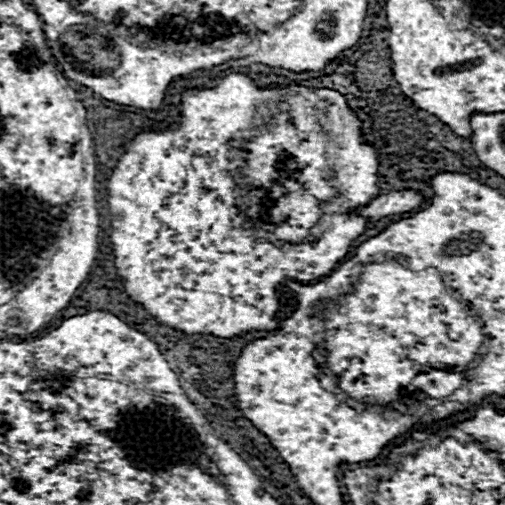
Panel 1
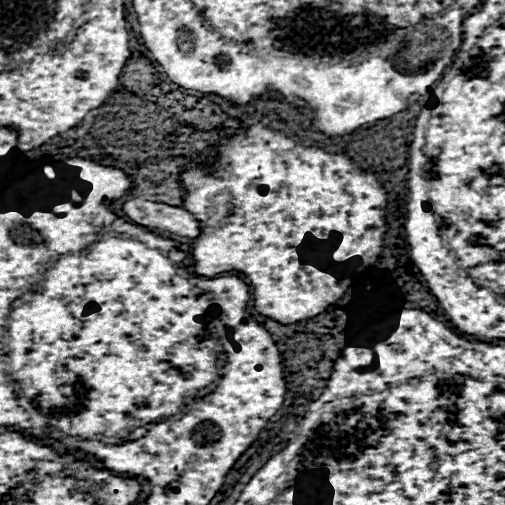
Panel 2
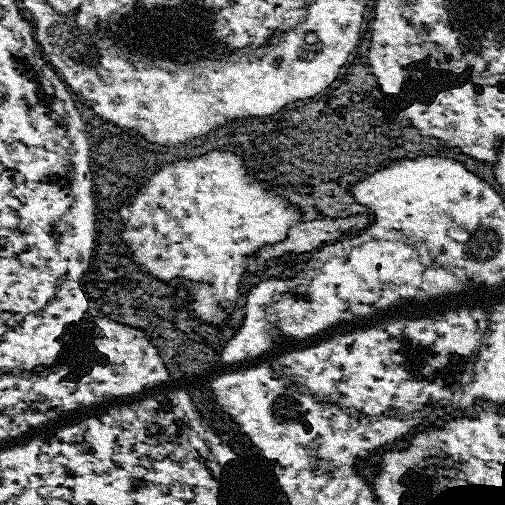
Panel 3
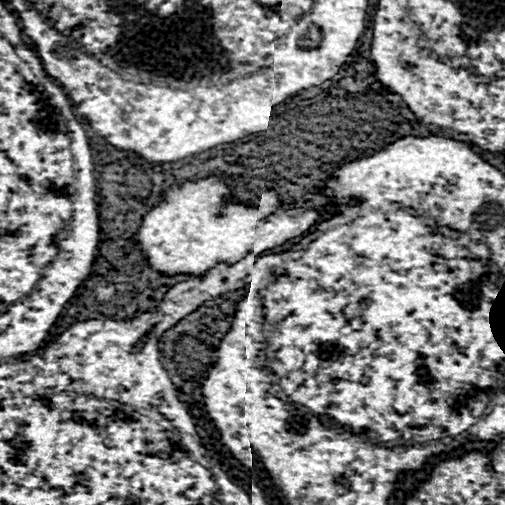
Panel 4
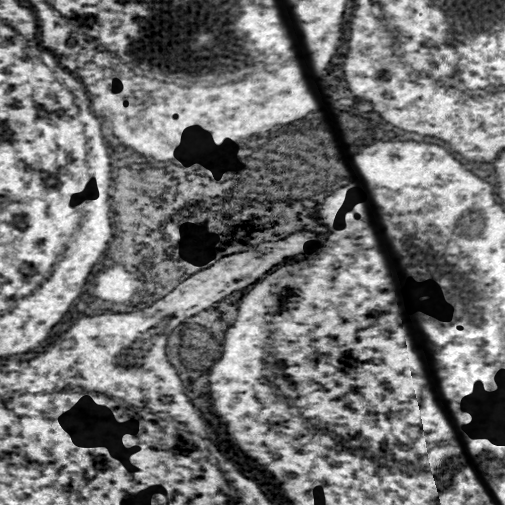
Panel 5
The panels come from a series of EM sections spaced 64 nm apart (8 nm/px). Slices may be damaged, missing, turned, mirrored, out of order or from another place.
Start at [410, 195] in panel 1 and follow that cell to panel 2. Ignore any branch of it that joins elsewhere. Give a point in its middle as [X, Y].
[178, 222]

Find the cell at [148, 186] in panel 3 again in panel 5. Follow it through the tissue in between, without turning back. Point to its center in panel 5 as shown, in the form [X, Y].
[174, 234]

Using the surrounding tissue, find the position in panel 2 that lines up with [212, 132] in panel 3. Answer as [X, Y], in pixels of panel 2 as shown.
[288, 131]

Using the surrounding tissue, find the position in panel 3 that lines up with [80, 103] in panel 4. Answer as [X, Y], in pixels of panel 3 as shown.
[76, 88]

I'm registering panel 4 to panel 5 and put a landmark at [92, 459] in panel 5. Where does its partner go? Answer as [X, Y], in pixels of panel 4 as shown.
[83, 463]

